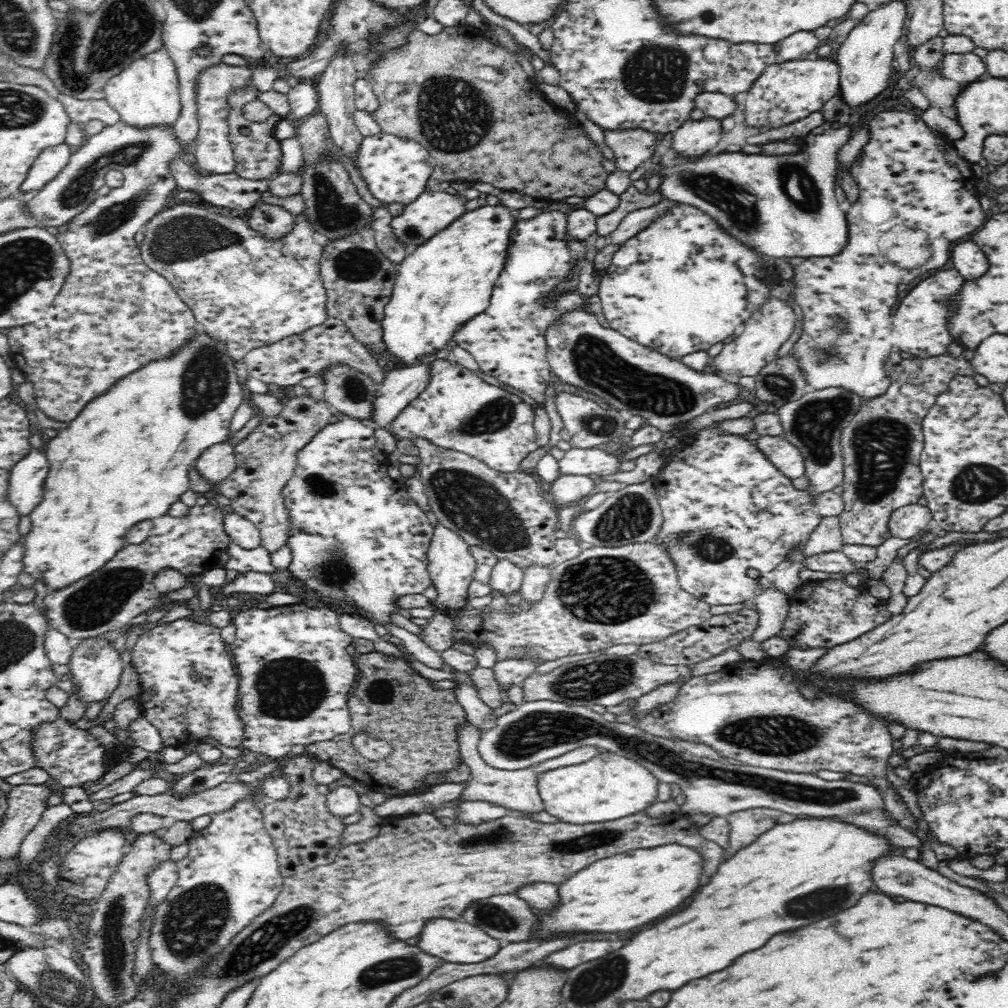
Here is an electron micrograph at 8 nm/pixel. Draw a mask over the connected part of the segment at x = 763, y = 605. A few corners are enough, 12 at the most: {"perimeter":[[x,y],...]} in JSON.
{"perimeter":[[770,586],[752,602],[759,622],[750,638],[778,635],[789,613],[789,595]]}

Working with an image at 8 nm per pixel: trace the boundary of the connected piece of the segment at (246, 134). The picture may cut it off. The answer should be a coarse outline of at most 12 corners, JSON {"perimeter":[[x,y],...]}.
{"perimeter":[[253,84],[228,94],[228,139],[234,171],[264,180],[279,172],[281,120],[246,119],[260,93]]}

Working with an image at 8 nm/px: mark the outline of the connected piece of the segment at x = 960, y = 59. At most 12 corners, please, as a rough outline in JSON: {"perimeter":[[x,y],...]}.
{"perimeter":[[973,52],[945,54],[939,71],[959,90],[987,75]]}

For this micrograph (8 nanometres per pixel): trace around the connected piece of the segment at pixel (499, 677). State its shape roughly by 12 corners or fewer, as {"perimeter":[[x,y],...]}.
{"perimeter":[[510,658],[492,667],[500,691],[539,670],[533,658]]}

